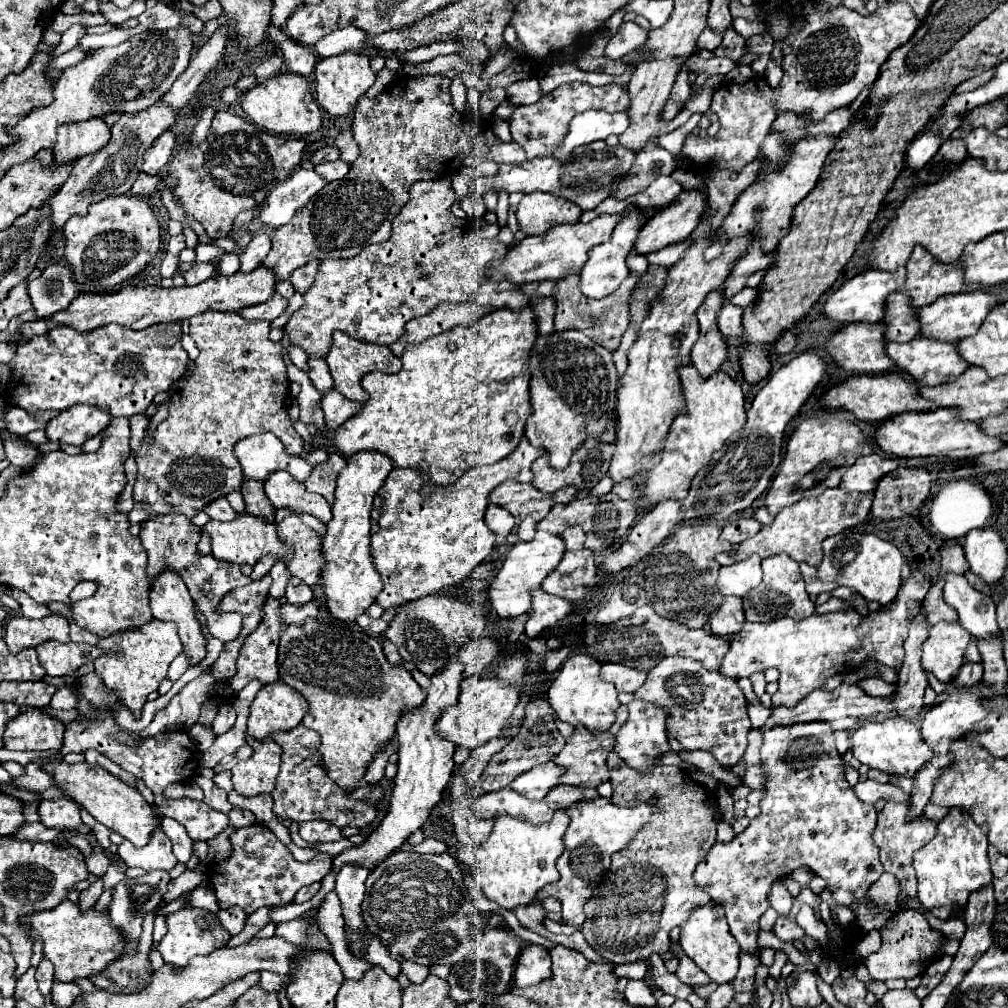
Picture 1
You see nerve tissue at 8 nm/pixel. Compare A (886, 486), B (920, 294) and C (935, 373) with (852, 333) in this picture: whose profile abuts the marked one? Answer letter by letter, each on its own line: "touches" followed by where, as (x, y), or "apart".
A: apart
B: apart
C: touches (889, 357)

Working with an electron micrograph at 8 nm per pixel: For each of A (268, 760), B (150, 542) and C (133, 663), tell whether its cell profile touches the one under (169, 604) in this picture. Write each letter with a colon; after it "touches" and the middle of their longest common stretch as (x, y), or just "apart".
A: apart
B: touches (182, 581)
C: touches (175, 630)

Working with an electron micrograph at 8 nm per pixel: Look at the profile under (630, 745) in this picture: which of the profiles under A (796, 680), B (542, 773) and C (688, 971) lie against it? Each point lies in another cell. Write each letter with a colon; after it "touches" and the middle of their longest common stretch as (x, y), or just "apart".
A: apart
B: apart
C: apart

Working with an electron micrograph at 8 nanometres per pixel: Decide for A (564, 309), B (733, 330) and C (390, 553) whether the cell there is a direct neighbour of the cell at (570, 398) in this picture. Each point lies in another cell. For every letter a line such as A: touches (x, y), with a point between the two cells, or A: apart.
A: touches (586, 335)
B: apart
C: touches (534, 444)

